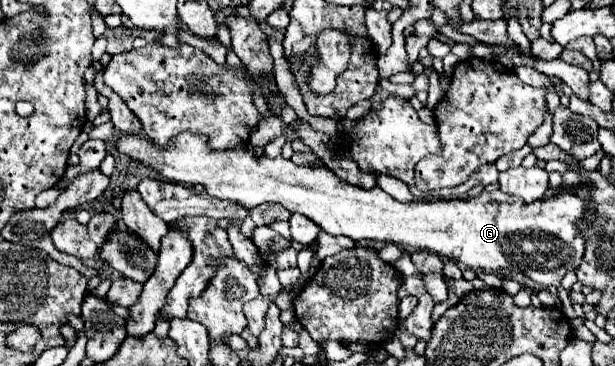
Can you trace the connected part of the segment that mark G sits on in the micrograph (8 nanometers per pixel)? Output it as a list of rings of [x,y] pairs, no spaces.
[[[193,132],[173,136],[167,146],[159,146],[141,134],[123,134],[115,140],[115,146],[121,154],[141,162],[167,182],[201,184],[211,196],[239,202],[245,208],[277,202],[289,212],[307,216],[321,230],[333,236],[347,236],[357,244],[391,242],[411,250],[431,250],[471,270],[517,270],[529,276],[537,286],[553,284],[561,288],[563,276],[581,264],[585,252],[585,240],[581,238],[577,220],[583,218],[587,206],[569,192],[533,204],[523,204],[523,200],[507,196],[501,190],[483,192],[475,198],[399,202],[377,186],[371,190],[353,186],[323,164],[295,166],[283,156],[255,156],[251,144],[213,150],[207,136]]]

